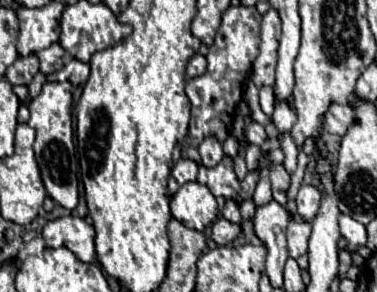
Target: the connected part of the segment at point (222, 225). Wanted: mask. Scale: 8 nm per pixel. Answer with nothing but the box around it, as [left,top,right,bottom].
[211,217,241,245]

